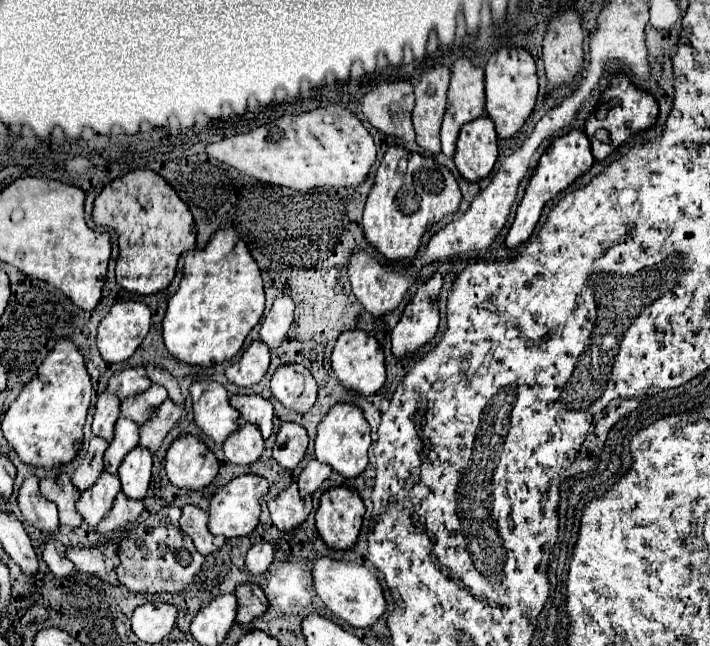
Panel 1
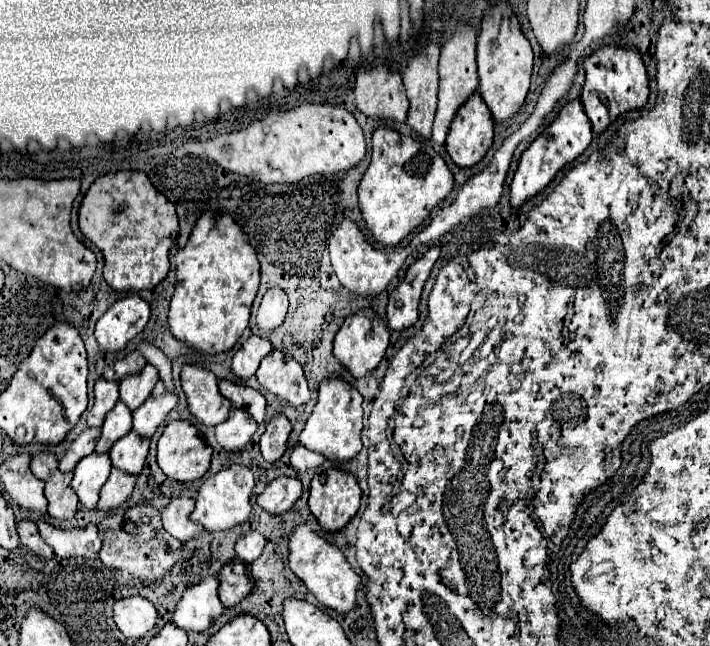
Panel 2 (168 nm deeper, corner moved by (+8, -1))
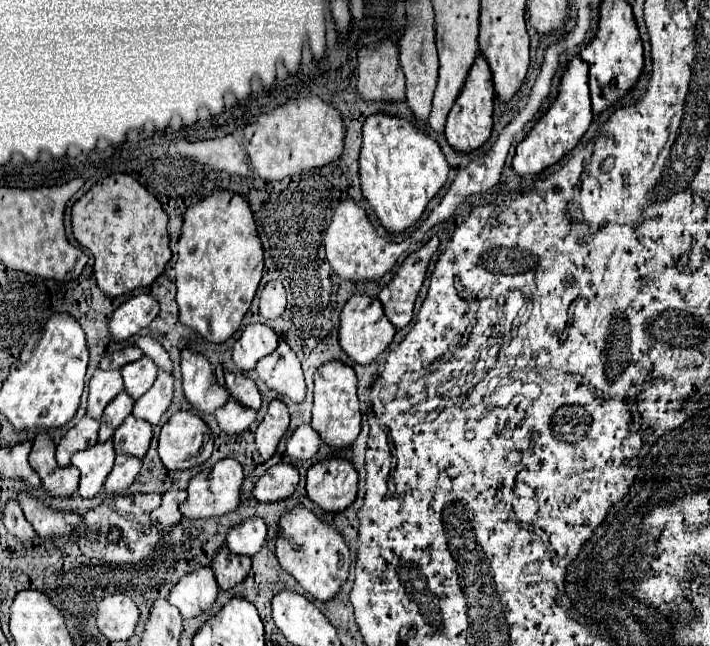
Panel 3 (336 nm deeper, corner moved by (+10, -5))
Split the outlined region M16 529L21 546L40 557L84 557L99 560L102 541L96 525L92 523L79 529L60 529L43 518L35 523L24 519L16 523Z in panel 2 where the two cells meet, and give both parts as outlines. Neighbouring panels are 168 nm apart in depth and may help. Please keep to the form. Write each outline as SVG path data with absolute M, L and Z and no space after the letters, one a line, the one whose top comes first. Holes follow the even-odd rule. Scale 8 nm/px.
M40 518L35 522L42 540L61 558L84 557L99 560L102 541L96 525L90 523L79 529L60 529Z
M24 519L16 523L16 529L21 546L27 547L31 553L44 558L53 558L55 556L52 547L42 540L42 536L34 522Z

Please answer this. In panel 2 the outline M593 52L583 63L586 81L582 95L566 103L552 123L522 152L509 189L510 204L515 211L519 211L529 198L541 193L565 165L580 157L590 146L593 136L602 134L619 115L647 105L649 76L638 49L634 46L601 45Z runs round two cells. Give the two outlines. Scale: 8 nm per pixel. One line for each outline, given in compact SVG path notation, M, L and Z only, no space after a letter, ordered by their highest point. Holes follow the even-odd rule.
M601 45L584 60L585 80L580 95L595 136L627 111L645 107L649 95L649 76L641 53L634 46Z
M580 98L566 103L560 109L560 113L554 117L552 123L545 128L538 137L531 141L530 147L522 152L518 169L516 169L514 178L512 178L509 200L515 211L519 211L529 198L541 193L565 165L580 157L585 149L590 146L593 136L595 136Z

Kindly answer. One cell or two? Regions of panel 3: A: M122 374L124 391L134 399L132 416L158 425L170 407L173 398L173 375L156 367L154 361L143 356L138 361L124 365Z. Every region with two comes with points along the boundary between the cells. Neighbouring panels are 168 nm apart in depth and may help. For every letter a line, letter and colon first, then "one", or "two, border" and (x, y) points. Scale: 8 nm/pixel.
A: two, border (159, 370), (151, 385), (135, 401)

